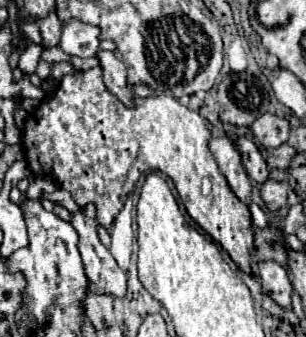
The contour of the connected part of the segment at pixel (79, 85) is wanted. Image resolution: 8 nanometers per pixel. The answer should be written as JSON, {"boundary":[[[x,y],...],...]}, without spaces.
{"boundary":[[[100,66],[78,74],[66,74],[62,78],[62,84],[56,88],[56,96],[44,100],[24,122],[22,148],[26,152],[26,162],[30,170],[38,176],[54,178],[64,190],[72,194],[78,206],[86,206],[88,202],[96,204],[98,222],[104,228],[110,228],[126,196],[134,190],[138,178],[150,170],[160,170],[174,182],[190,218],[216,242],[220,242],[220,246],[230,254],[230,258],[242,272],[252,274],[254,230],[250,210],[234,196],[224,174],[218,170],[212,152],[208,150],[208,140],[212,134],[208,120],[198,112],[188,110],[172,96],[136,98],[134,104],[134,108],[124,108],[118,98],[106,90]]]}

